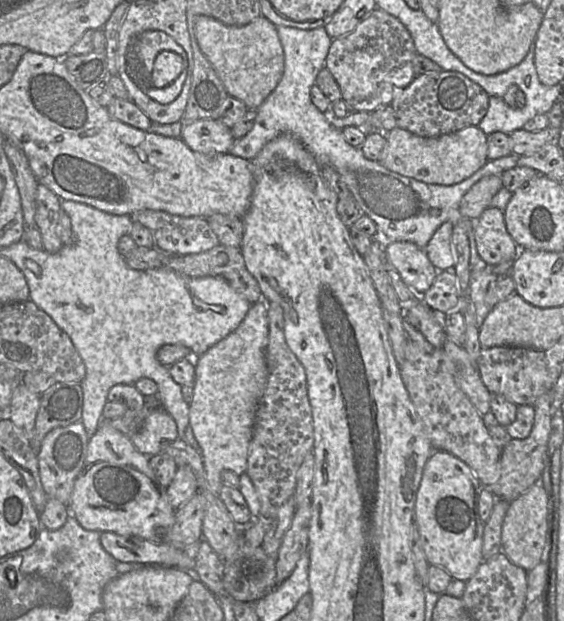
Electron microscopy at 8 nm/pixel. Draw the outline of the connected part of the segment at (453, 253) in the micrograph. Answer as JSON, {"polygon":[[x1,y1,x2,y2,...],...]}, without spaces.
{"polygon":[[451,222,443,223,424,248,437,270,454,269,457,263,457,251,452,241,453,225]]}

